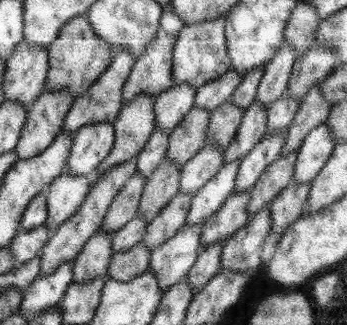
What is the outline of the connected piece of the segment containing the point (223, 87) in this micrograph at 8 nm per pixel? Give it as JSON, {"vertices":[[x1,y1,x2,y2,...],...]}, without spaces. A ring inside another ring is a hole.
{"vertices":[[230,68,221,77,209,80,196,89,193,106,214,110,217,106,231,99,237,86,243,81,243,72]]}

